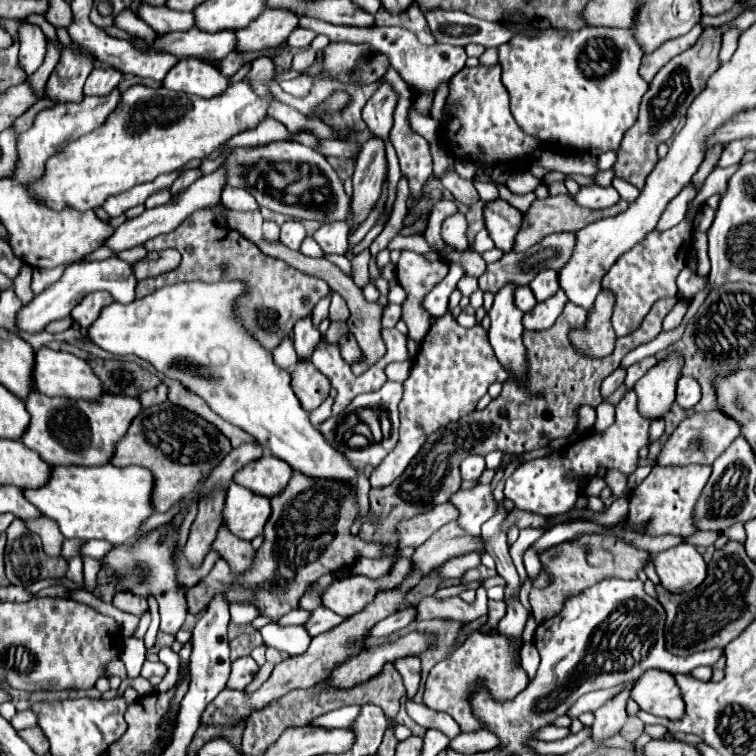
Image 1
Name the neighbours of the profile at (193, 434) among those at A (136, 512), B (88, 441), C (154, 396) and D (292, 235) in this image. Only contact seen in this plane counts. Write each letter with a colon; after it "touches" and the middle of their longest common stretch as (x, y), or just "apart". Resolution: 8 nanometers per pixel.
A: touches (141, 467)
B: touches (123, 434)
C: touches (153, 405)
D: apart

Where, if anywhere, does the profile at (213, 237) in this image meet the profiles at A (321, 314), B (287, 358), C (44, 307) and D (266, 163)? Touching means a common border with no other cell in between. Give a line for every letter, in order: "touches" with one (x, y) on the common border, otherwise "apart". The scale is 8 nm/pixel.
A: touches (317, 303)
B: touches (280, 342)
C: touches (134, 289)
D: apart

